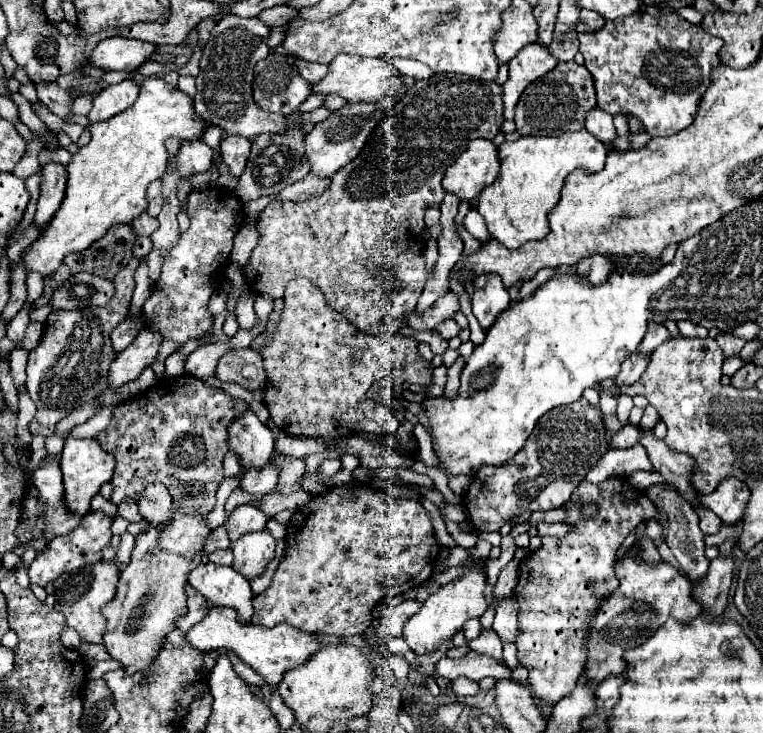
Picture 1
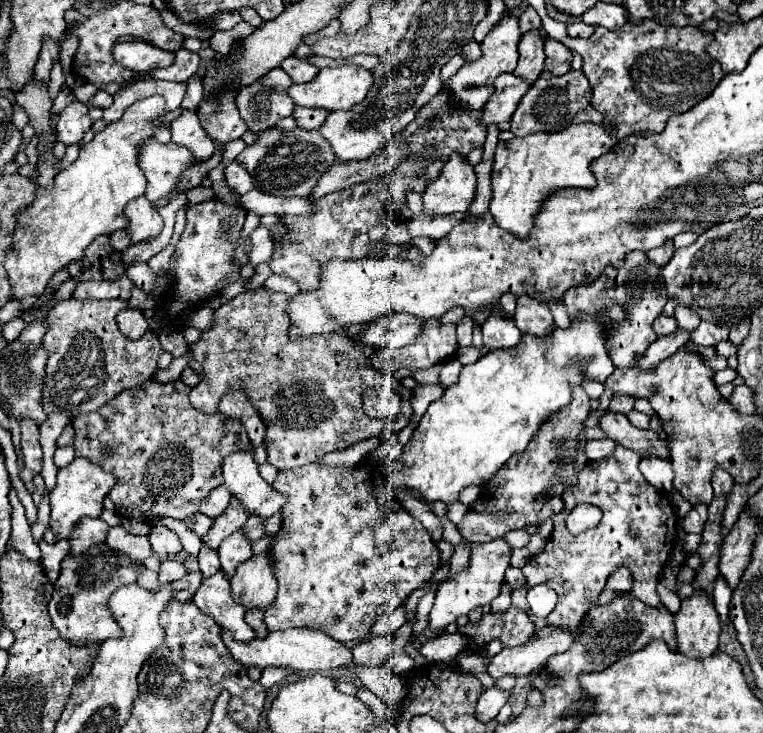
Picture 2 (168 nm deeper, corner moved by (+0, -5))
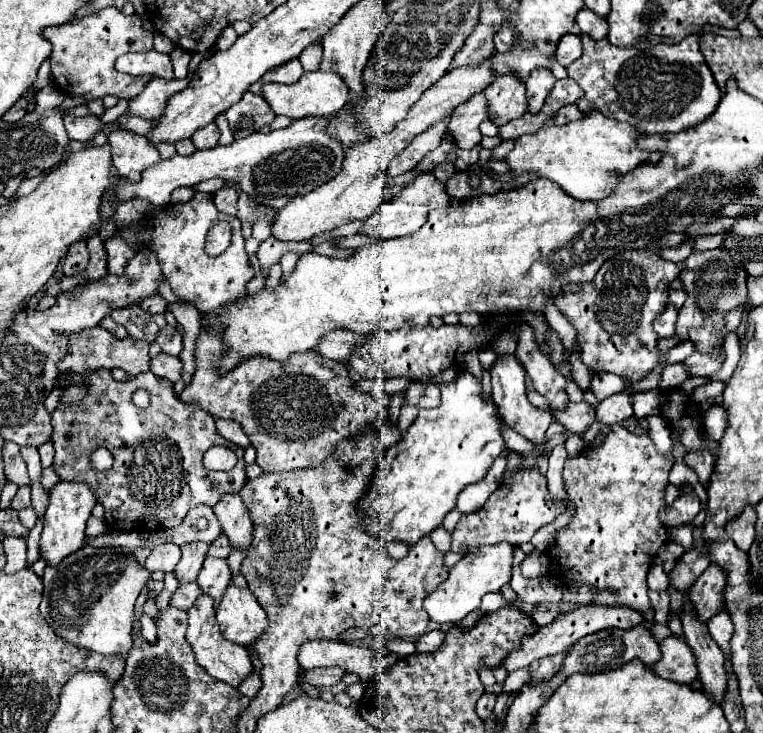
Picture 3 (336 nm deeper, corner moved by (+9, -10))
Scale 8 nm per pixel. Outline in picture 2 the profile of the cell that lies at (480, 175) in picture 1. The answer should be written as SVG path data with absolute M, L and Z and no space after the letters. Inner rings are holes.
M451 154L441 176L425 188L425 214L467 212L477 192L477 176L467 156Z

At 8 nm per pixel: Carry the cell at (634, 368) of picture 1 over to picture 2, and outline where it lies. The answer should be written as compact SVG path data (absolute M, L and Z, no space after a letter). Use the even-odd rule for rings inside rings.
M679 328L677 332L673 332L673 334L669 334L669 336L657 338L657 340L647 348L647 354L643 354L643 356L637 358L635 368L641 368L641 370L643 370L643 368L647 368L647 370L655 368L661 360L665 360L669 354L673 354L673 352L677 350L677 346L685 344L689 338L691 338L691 334L689 334L689 332L683 332L681 328Z

